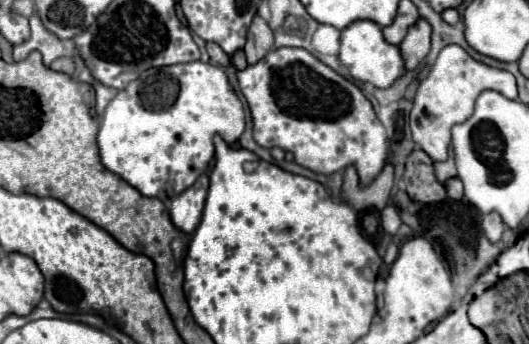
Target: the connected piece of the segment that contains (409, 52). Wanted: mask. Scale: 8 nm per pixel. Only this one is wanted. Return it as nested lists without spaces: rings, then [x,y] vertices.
[[[419,18],[409,28],[409,32],[403,38],[403,42],[399,44],[407,70],[415,70],[419,66],[419,62],[429,52],[429,44],[431,44],[431,26],[429,26],[429,22],[425,22],[423,18]]]

